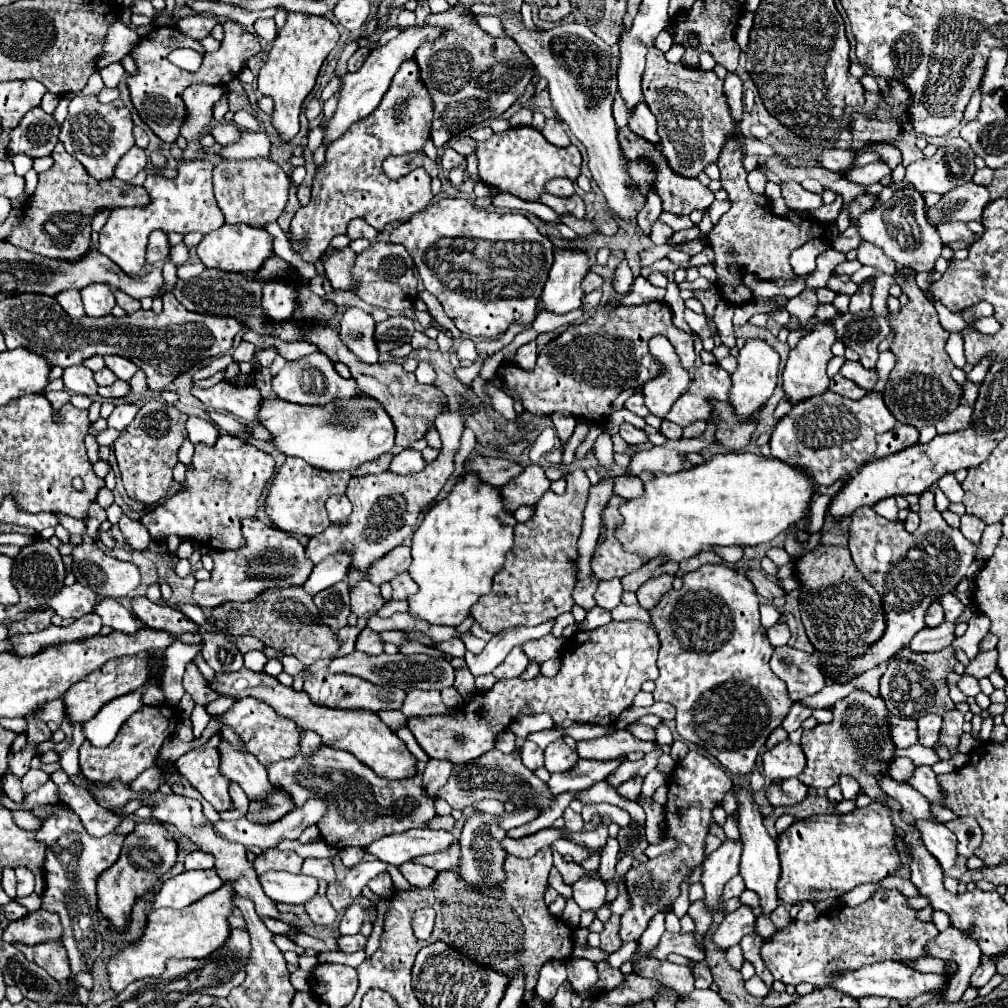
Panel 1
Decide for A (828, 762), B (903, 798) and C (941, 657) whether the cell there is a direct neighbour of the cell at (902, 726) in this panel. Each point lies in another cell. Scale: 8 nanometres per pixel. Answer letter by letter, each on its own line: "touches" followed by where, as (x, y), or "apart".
A: touches (889, 732)
B: apart
C: touches (903, 717)

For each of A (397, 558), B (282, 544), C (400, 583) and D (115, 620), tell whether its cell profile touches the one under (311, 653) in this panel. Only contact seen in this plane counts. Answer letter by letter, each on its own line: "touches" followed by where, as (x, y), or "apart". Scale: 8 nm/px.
A: apart
B: touches (256, 596)
C: apart
D: apart

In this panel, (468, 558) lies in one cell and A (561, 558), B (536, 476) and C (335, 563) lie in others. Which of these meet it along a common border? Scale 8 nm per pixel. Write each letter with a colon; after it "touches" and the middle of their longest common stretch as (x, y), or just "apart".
A: touches (497, 571)
B: touches (503, 502)
C: apart

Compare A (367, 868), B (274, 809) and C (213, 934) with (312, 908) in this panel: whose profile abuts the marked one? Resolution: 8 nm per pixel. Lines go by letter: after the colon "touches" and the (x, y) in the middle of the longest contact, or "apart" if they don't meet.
A: touches (330, 903)
B: apart
C: apart

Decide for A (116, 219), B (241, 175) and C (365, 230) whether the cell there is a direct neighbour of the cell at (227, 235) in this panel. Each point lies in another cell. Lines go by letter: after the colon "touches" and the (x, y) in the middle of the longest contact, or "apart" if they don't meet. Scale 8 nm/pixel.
A: touches (214, 230)
B: touches (244, 223)
C: apart

